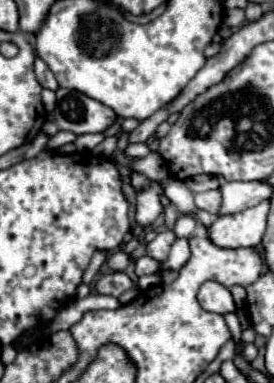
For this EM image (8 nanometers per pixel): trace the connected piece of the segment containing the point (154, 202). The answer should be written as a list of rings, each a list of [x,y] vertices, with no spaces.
[[[152,182],[146,188],[136,190],[136,216],[134,224],[136,226],[150,226],[160,214],[162,214],[162,202],[160,196],[164,192],[164,184]]]

